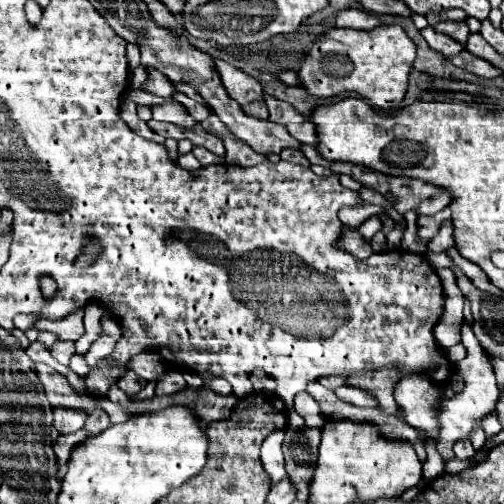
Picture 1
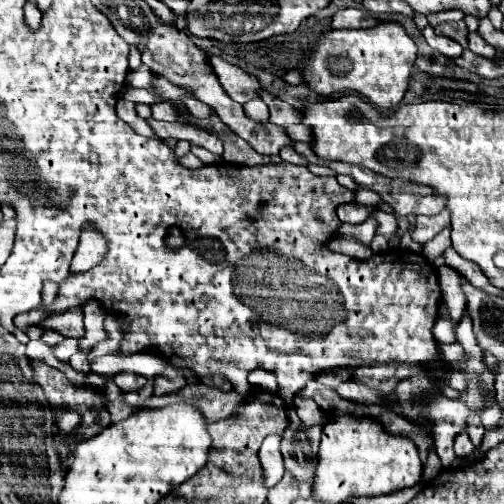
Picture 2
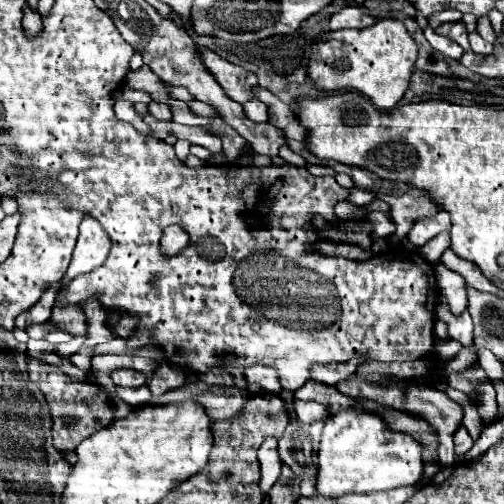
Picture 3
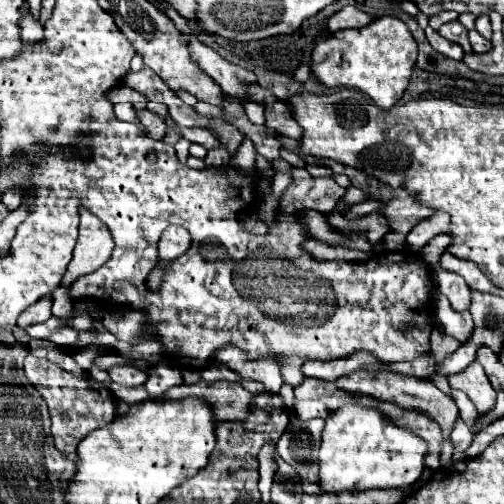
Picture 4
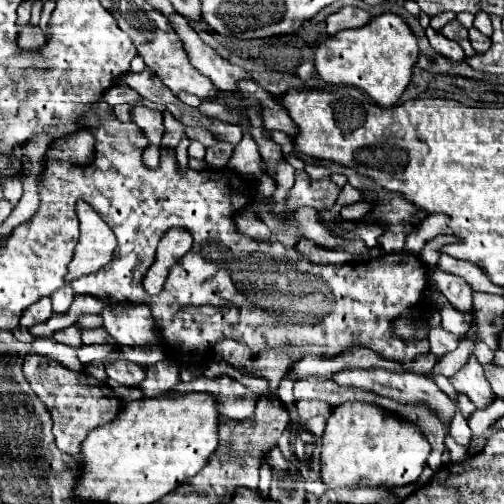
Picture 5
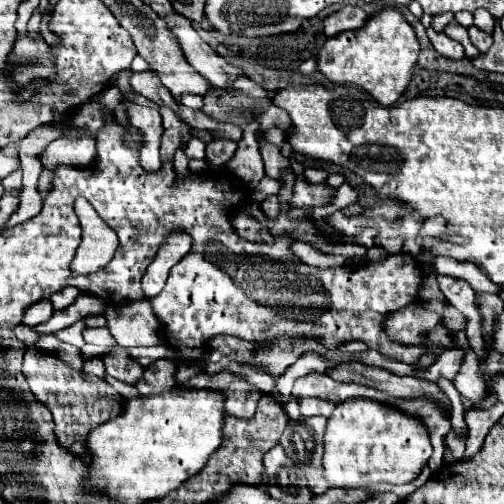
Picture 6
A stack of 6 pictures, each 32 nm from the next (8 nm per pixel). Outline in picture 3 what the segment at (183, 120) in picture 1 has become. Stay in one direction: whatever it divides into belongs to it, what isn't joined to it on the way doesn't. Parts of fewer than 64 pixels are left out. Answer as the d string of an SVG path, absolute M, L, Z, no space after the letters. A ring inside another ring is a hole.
M155 101L150 102L149 112L159 120L164 120L164 121L172 120L171 109L168 105L164 103L158 103Z

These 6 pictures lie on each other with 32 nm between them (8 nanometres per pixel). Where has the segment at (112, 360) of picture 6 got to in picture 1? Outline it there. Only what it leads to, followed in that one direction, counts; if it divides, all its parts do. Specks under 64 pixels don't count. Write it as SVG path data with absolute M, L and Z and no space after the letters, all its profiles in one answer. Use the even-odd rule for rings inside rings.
M128 374L128 376L124 376L124 378L118 380L118 388L124 390L128 396L134 396L134 394L138 394L144 388L144 384L140 384L134 376Z

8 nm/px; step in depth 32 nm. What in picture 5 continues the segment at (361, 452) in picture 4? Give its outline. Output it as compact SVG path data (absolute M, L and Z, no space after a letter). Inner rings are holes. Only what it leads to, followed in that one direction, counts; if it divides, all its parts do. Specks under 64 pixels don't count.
M348 402L334 408L326 420L320 450L320 476L328 488L346 488L352 484L368 488L406 486L418 480L428 454L428 440L424 440L412 424L400 424L400 420L392 420L392 416L372 404Z

